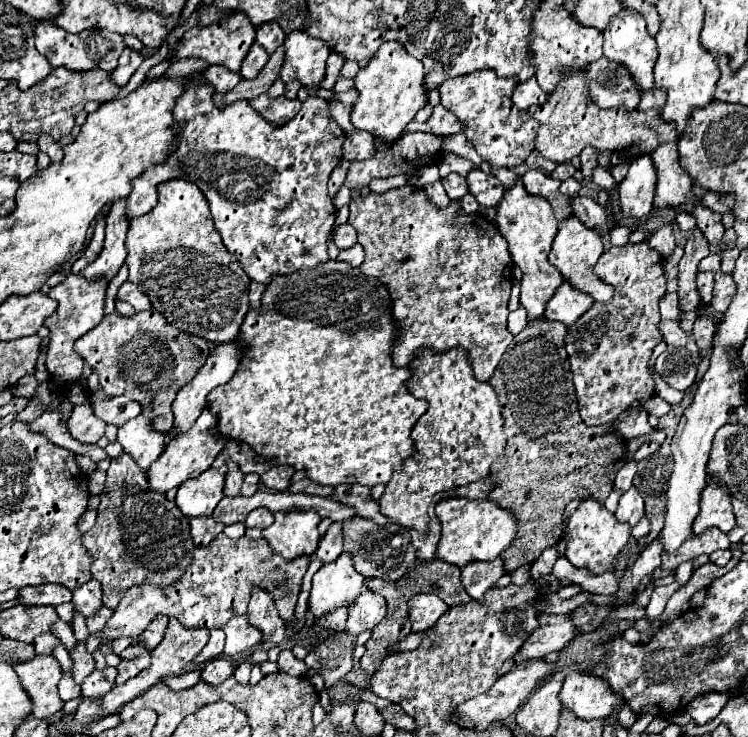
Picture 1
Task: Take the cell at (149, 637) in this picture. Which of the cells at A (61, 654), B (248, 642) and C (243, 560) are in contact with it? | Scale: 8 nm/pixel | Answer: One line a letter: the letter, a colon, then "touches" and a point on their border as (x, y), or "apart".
A: apart
B: apart
C: touches (151, 622)

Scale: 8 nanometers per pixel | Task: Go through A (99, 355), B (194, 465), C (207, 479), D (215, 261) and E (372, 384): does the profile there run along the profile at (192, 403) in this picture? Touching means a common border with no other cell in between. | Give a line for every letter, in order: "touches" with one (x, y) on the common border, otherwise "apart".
A: touches (184, 386)
B: touches (191, 425)
C: apart
D: touches (223, 342)
E: touches (232, 376)

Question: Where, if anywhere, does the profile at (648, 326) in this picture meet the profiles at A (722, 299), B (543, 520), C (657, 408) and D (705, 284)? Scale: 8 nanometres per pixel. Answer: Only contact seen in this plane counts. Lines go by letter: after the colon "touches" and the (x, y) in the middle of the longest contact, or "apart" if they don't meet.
A: apart
B: touches (574, 388)
C: touches (647, 399)
D: apart

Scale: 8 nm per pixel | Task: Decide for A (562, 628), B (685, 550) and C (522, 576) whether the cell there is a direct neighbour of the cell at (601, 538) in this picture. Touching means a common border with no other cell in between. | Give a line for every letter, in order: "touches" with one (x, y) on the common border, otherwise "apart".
A: apart
B: apart
C: apart

